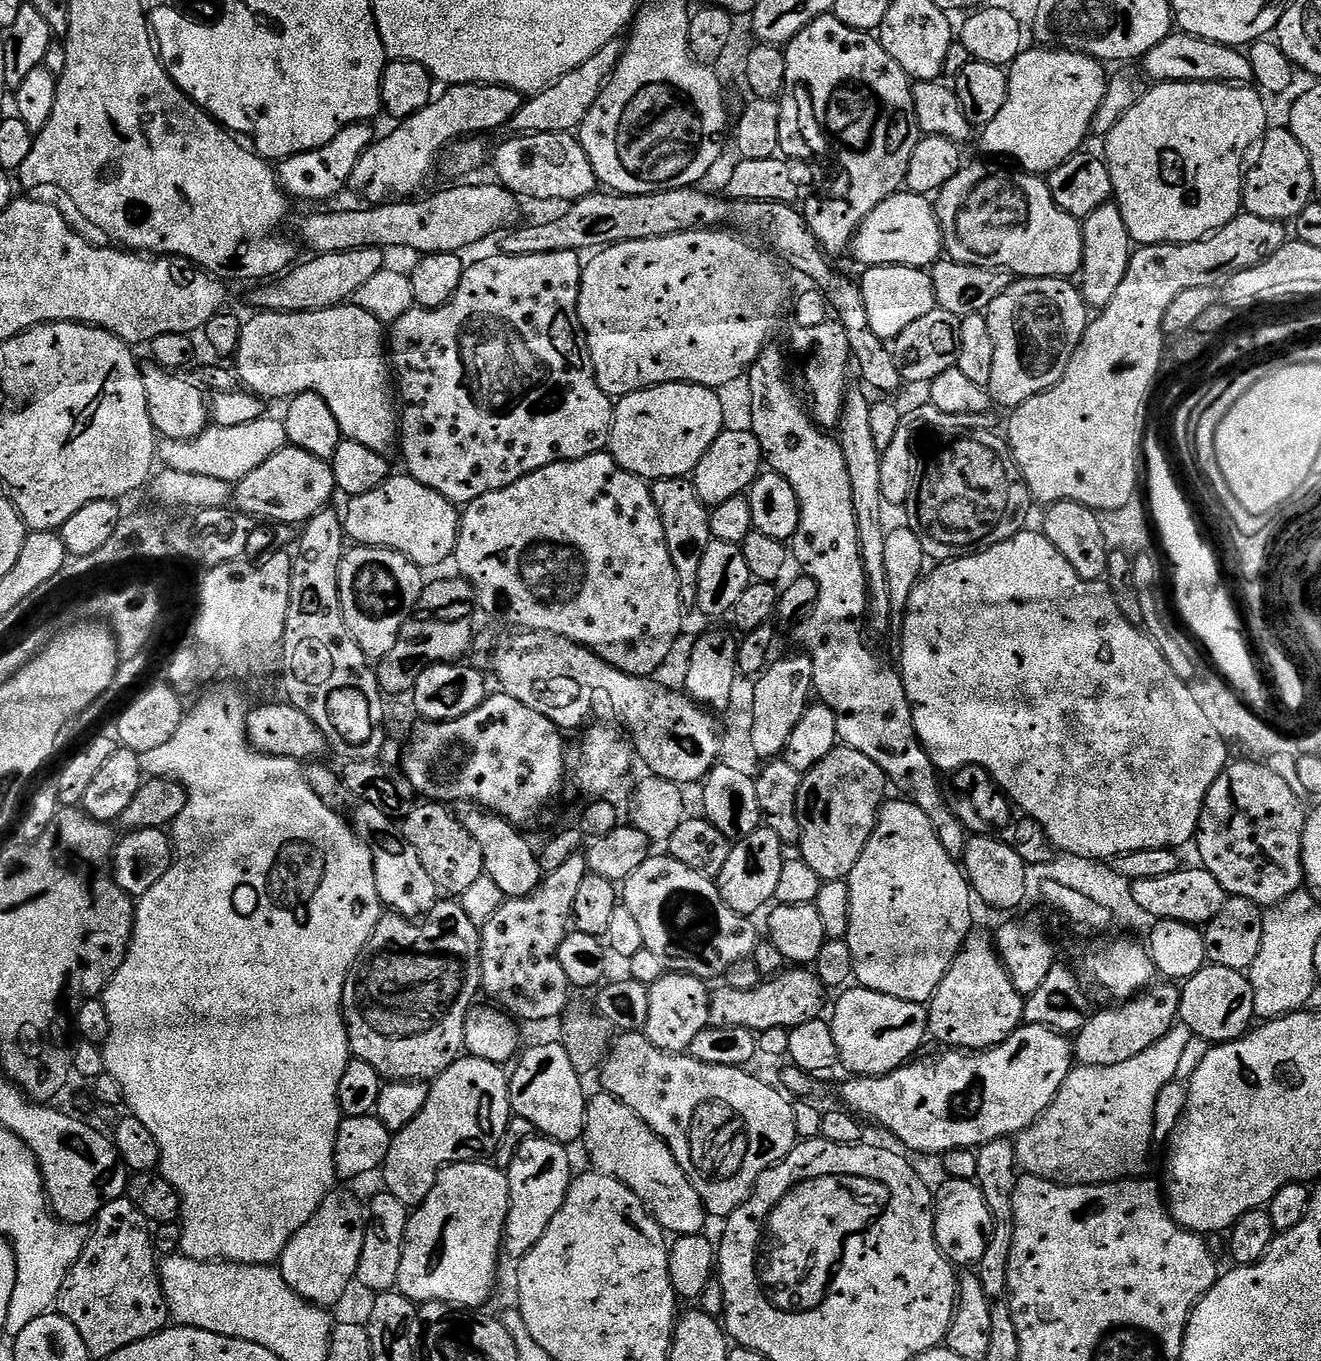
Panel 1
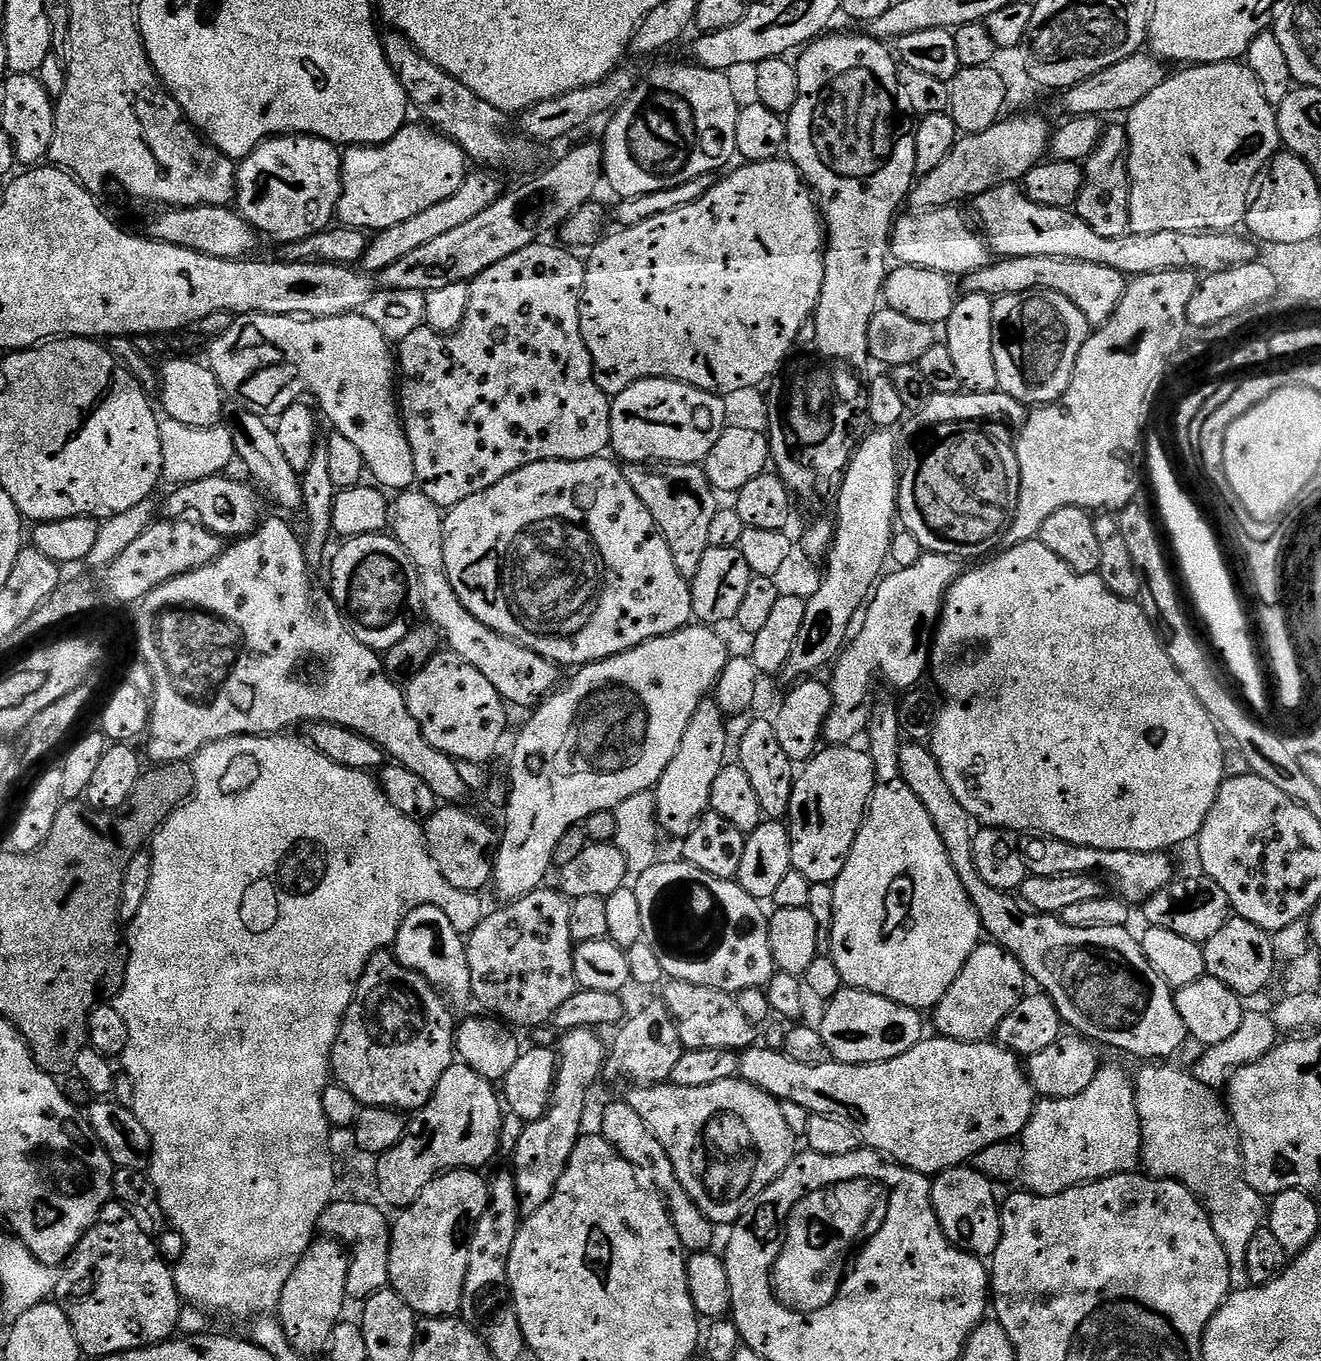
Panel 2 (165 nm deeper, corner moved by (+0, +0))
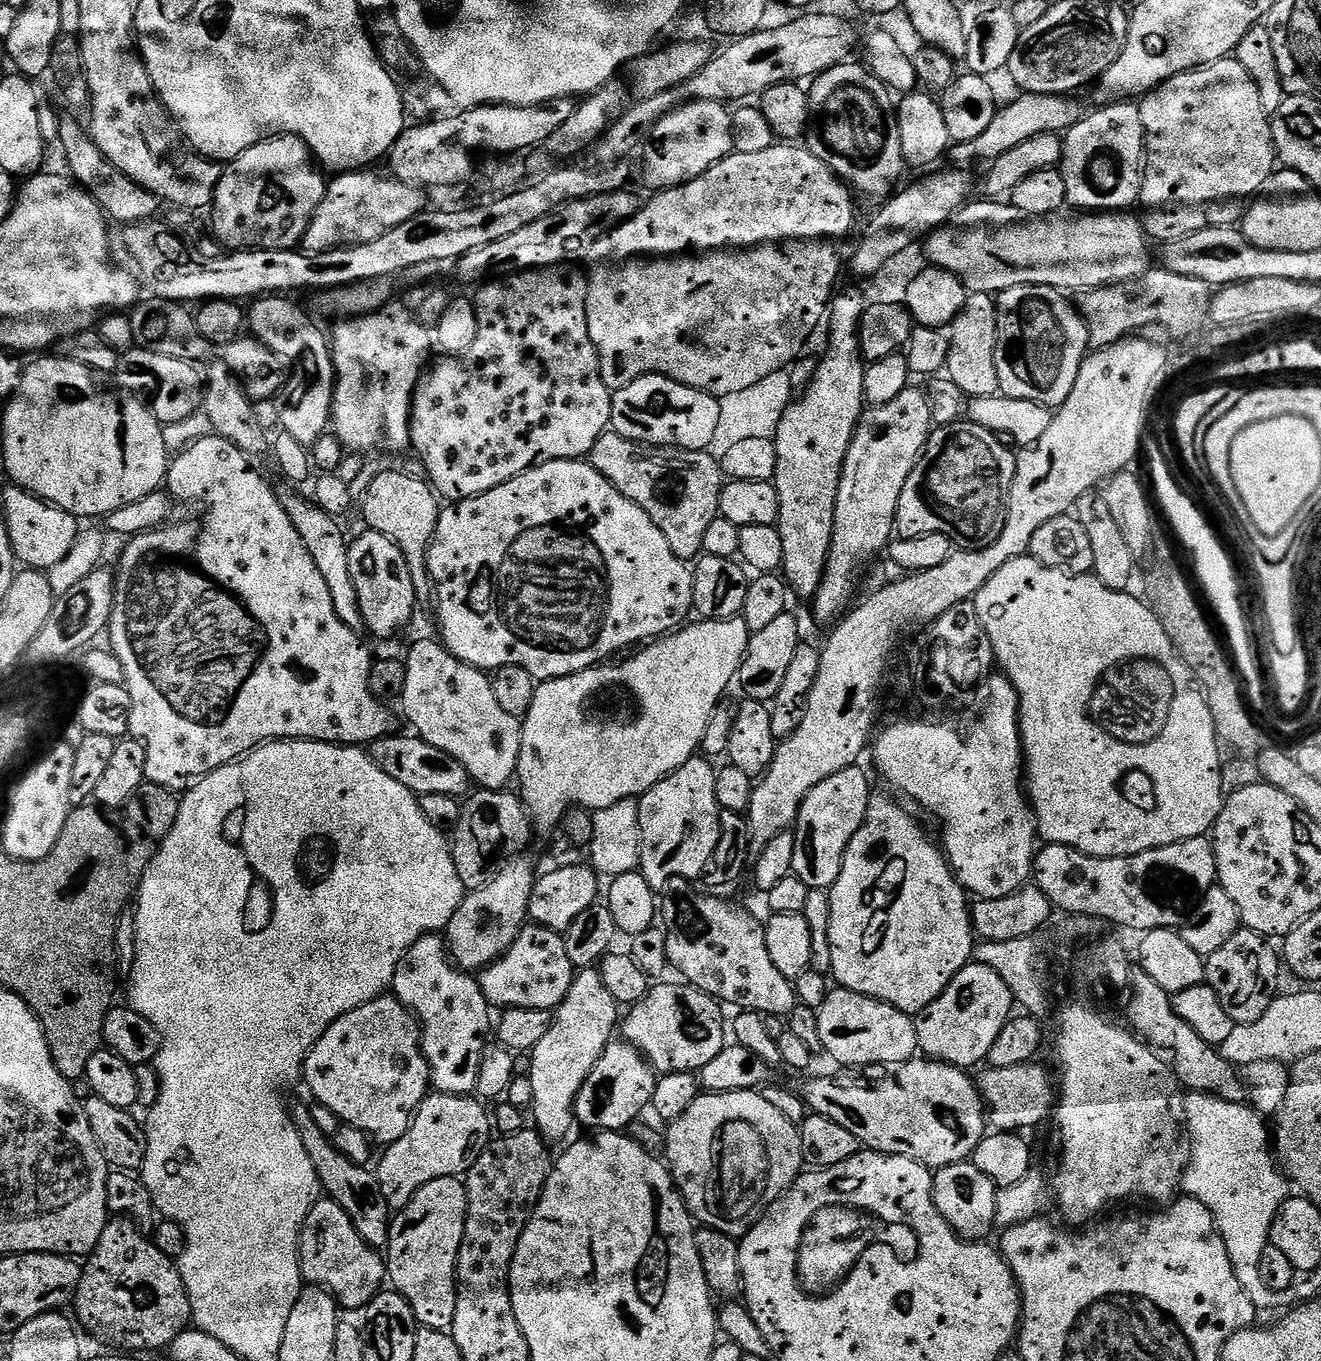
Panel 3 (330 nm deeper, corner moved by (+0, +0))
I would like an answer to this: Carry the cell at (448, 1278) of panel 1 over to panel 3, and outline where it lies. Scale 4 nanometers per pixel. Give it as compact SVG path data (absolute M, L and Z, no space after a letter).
M447 1176L426 1182L405 1208L391 1217L386 1249L386 1276L410 1306L417 1325L439 1332L451 1329L456 1309L456 1263L466 1226L464 1180Z

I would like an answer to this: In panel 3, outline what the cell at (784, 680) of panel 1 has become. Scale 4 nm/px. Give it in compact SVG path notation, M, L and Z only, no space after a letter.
M909 386L894 401L878 408L869 407L860 417L844 459L828 561L811 601L818 619L835 621L853 603L860 567L874 559L876 552L883 553L888 548L896 532L896 511L898 498L902 498L902 486L906 486L906 478L910 478L914 466L924 455L933 431L930 402L923 387Z

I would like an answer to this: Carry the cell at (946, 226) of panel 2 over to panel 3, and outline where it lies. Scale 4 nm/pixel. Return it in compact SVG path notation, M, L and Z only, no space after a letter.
M988 198L981 201L981 204L965 204L956 213L954 222L936 229L926 240L927 263L954 273L969 293L999 294L1014 286L1041 284L1079 294L1090 288L1123 286L1150 271L1154 256L1148 253L1149 237L1143 223L1127 211L1072 214L1076 216L1027 216L1008 202L993 202Z

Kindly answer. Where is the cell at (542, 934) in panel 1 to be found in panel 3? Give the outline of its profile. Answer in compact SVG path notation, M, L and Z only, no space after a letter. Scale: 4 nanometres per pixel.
M525 925L518 938L504 955L488 965L479 977L483 996L491 1007L542 1009L559 1007L570 990L576 969L566 954L563 935L540 925Z

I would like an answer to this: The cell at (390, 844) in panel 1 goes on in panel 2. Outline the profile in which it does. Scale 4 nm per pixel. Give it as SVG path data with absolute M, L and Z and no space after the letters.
M421 904L418 908L408 909L406 915L404 915L404 921L396 935L394 955L400 967L409 968L412 972L422 974L422 978L426 978L431 984L435 984L436 991L447 997L459 1009L458 1007L464 1008L467 1004L471 1005L473 1003L471 972L470 966L467 964L465 945L465 937L460 936L458 930L454 930L450 918L446 918L446 914L442 914L442 910L438 905Z

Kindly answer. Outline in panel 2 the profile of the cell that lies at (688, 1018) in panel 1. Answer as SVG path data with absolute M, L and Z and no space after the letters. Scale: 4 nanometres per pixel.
M662 1002L648 1004L637 1016L631 1016L619 1025L620 1033L616 1041L610 1044L610 1055L604 1065L603 1075L612 1080L619 1076L629 1076L632 1082L640 1086L671 1081L674 1065L686 1049L678 1038L676 1023L672 1021L667 1006Z

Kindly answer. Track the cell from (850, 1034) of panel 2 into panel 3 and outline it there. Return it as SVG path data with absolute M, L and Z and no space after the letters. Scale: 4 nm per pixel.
M833 987L816 1016L823 1051L829 1052L840 1064L899 1066L913 1059L920 1047L916 1037L916 1021L909 1013L848 988Z

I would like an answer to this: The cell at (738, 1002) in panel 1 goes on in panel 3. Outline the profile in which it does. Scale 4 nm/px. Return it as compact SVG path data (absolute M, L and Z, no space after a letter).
M664 982L653 983L646 995L627 1009L628 1017L622 1020L623 1039L643 1054L657 1074L699 1073L726 1046L725 1009L721 1001L687 982L660 983Z

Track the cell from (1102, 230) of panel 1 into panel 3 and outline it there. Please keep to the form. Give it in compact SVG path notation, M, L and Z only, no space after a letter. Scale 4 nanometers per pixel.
M1121 102L1106 104L1089 111L1073 128L1063 133L1064 153L1058 165L1062 182L1066 182L1068 204L1073 209L1088 214L1098 212L1122 212L1132 210L1140 204L1140 195L1144 185L1144 171L1148 165L1148 144L1142 126L1142 114L1139 103Z

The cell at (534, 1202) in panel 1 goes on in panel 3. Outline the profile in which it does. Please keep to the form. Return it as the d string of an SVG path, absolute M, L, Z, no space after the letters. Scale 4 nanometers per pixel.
M595 967L585 968L575 973L569 992L555 1009L550 1030L546 1030L546 1038L542 1038L542 1042L538 1042L538 1046L530 1053L530 1059L532 1059L530 1116L531 1119L532 1116L536 1119L535 1131L539 1132L545 1141L553 1142L552 1140L562 1139L571 1130L572 1124L574 1125L578 1090L582 1090L586 1078L590 1078L590 1070L594 1070L598 1058L602 1058L605 1046L611 1044L614 1039L612 1031L615 1028L617 1031L618 1028L616 1011L618 1011L617 1002L610 994L610 990L606 990L606 982L602 982L599 971Z

